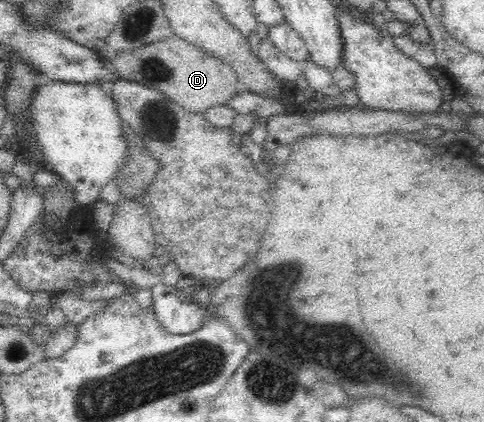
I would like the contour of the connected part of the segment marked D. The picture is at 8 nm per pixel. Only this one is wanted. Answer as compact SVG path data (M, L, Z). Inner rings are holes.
M174 34L142 48L119 52L111 68L119 77L158 90L183 109L196 114L227 104L241 88L229 64Z

